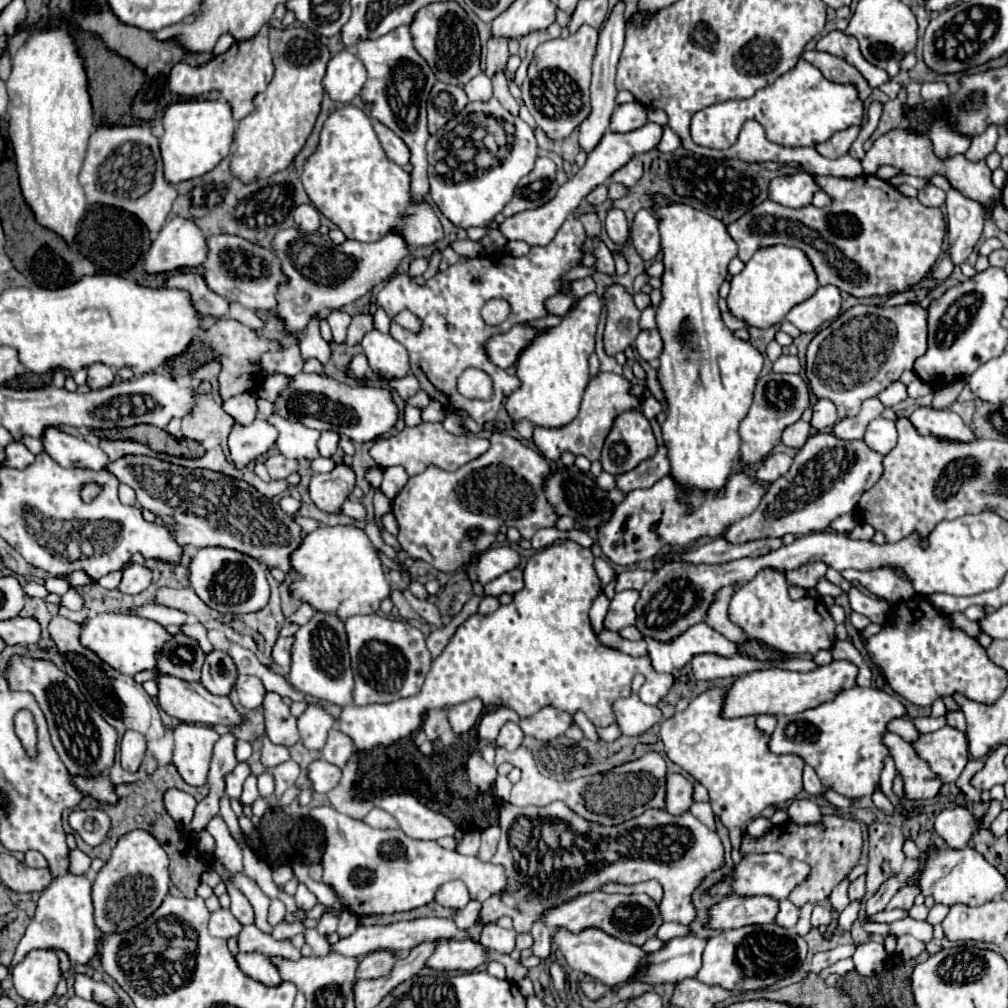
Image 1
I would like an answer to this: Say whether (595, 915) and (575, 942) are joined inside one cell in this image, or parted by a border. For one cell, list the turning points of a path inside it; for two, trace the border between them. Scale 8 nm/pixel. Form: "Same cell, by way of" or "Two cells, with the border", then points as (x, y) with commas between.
Two cells, with the border (553, 933), (559, 929), (566, 929), (571, 931), (571, 933), (581, 933), (585, 929), (595, 928), (602, 929), (611, 937), (626, 941)

